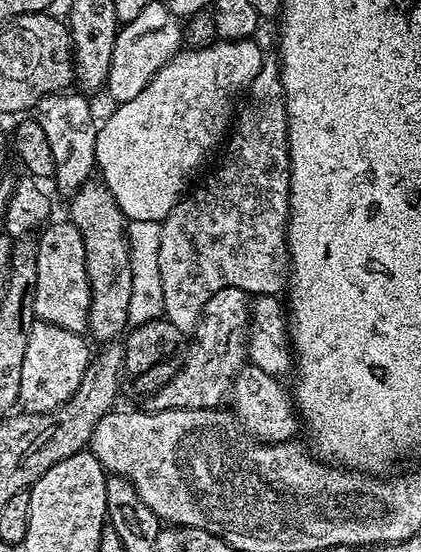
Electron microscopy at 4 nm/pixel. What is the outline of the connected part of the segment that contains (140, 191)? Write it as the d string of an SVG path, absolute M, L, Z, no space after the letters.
M218 39L203 48L182 50L171 57L165 65L147 82L143 94L114 107L114 112L100 121L95 138L96 171L100 179L111 190L119 210L126 221L163 221L167 214L190 191L189 179L197 167L209 156L217 143L226 139L235 116L239 101L248 93L255 74L259 74L263 63L261 48L256 39Z

